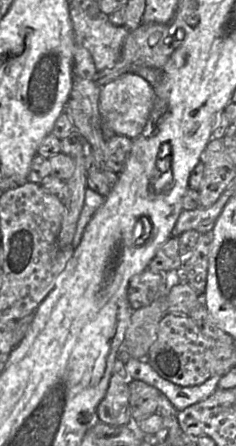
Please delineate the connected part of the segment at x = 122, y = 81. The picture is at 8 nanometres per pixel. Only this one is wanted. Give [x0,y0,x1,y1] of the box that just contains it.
[99,72,154,139]

